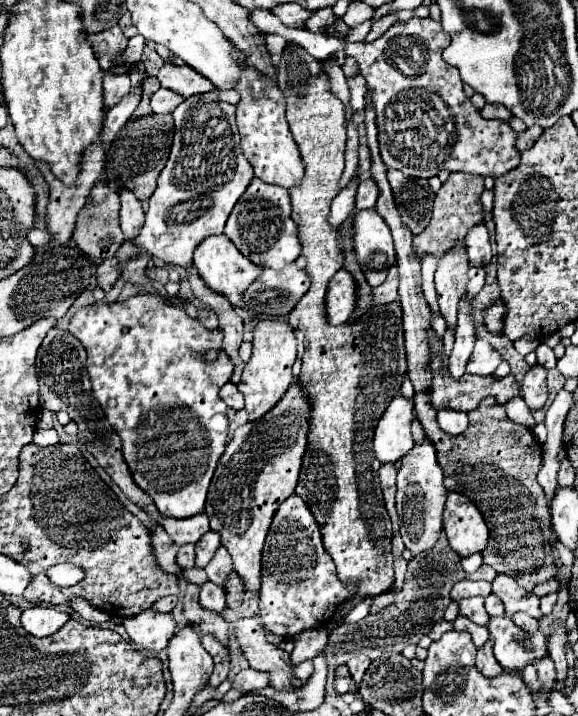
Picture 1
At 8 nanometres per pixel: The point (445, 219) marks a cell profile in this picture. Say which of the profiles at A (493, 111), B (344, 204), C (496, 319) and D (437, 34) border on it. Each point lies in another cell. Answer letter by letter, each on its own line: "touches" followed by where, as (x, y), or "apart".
A: apart
B: apart
C: apart
D: touches (468, 173)

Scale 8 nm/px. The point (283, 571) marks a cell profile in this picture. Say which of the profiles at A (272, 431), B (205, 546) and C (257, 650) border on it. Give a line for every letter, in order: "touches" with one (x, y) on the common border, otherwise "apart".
A: touches (265, 539)
B: apart
C: touches (262, 624)

